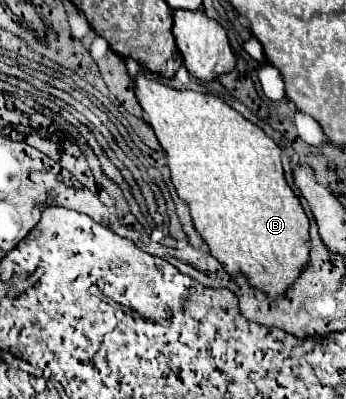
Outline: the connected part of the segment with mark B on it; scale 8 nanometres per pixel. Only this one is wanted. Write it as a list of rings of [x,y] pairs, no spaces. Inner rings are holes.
[[[142,67],[134,77],[134,93],[148,115],[148,123],[152,125],[162,149],[166,151],[178,197],[190,205],[194,225],[208,243],[210,253],[224,263],[228,273],[246,275],[254,287],[266,291],[268,295],[276,297],[284,293],[308,263],[308,217],[300,199],[284,179],[280,147],[224,99],[210,93],[168,87],[150,79]]]

